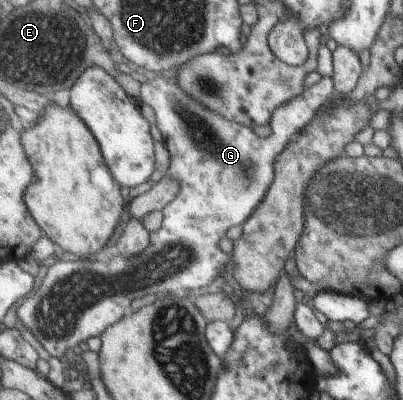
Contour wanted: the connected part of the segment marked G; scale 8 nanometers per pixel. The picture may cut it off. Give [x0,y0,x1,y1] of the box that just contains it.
[16,76,286,361]

